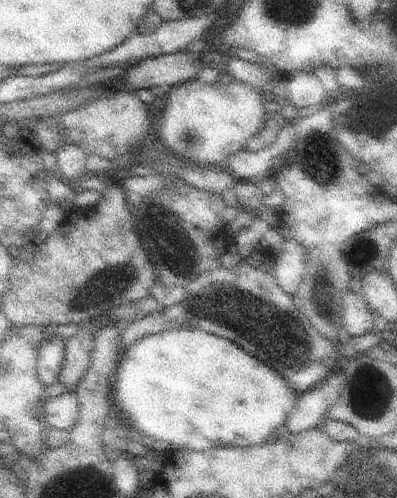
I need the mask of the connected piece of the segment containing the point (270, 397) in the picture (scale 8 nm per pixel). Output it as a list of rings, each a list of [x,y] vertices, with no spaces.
[[[171,330],[149,334],[119,354],[119,368],[113,378],[115,400],[131,416],[139,438],[151,436],[169,444],[169,450],[189,448],[205,452],[211,448],[251,448],[275,440],[275,434],[289,420],[289,414],[303,396],[261,360],[247,354],[229,340],[203,330]]]

